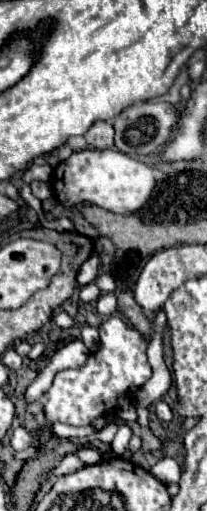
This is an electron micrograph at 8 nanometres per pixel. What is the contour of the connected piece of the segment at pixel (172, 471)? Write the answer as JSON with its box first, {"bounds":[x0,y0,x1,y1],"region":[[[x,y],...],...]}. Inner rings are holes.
{"bounds":[150,457,180,485],"region":[[[164,457],[164,459],[160,459],[152,469],[150,469],[150,473],[158,479],[158,481],[162,481],[164,485],[172,485],[172,483],[178,483],[180,481],[180,465],[174,461],[174,459],[170,459],[170,457]]]}

